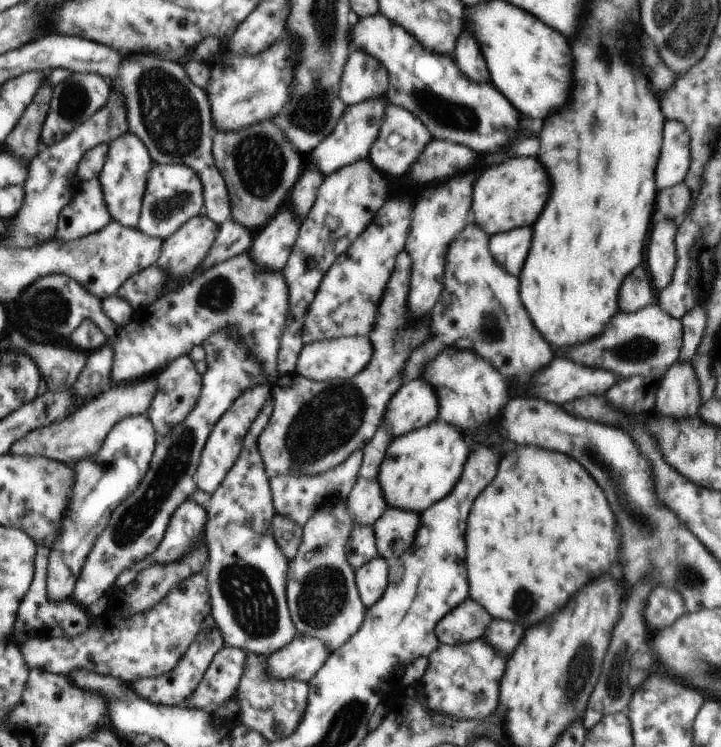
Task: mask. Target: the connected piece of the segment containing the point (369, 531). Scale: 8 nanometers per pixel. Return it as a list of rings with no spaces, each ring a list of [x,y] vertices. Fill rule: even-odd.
[[[355,526],[346,544],[346,556],[350,566],[358,570],[378,557],[373,527]]]

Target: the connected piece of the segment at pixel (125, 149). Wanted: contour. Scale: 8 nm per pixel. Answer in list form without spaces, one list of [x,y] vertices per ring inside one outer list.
[[[126,132],[109,144],[99,180],[106,184],[105,203],[110,204],[112,221],[118,221],[130,228],[137,226],[147,178],[154,165],[148,146],[134,133]]]

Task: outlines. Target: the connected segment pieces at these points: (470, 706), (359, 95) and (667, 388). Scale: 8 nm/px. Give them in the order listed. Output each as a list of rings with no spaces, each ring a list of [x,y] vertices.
[[[483,637],[467,643],[438,645],[428,658],[424,682],[425,705],[434,712],[455,717],[483,719],[496,712],[499,688],[504,676],[507,658],[505,654],[487,643]]]
[[[352,48],[343,70],[340,96],[344,104],[358,104],[382,98],[388,90],[388,72],[372,56]]]
[[[678,359],[667,372],[659,377],[661,382],[652,408],[664,416],[688,418],[700,410],[700,384],[691,361]]]

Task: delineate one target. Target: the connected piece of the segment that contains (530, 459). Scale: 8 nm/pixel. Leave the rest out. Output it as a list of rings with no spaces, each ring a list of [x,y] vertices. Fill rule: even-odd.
[[[516,446],[510,450],[498,468],[496,478],[490,482],[490,486],[478,496],[478,500],[472,504],[470,516],[468,516],[468,530],[466,530],[466,564],[468,564],[468,582],[470,582],[470,598],[474,602],[480,602],[494,618],[504,618],[512,622],[520,622],[522,626],[530,626],[540,622],[542,618],[558,612],[570,596],[580,590],[584,584],[590,580],[598,578],[602,572],[608,572],[612,562],[618,560],[618,550],[620,550],[620,532],[616,526],[616,518],[612,510],[608,508],[608,502],[598,488],[598,484],[592,480],[592,476],[570,456],[560,454],[560,452],[550,452],[542,450],[536,446]]]

